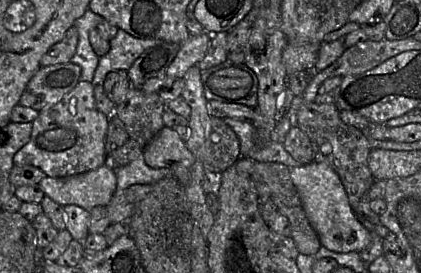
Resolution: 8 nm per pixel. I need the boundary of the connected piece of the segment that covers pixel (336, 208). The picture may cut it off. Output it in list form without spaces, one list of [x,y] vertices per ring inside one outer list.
[[[313,161],[291,168],[291,179],[323,247],[338,253],[361,253],[369,246],[372,234],[359,221],[340,177],[328,164]]]

